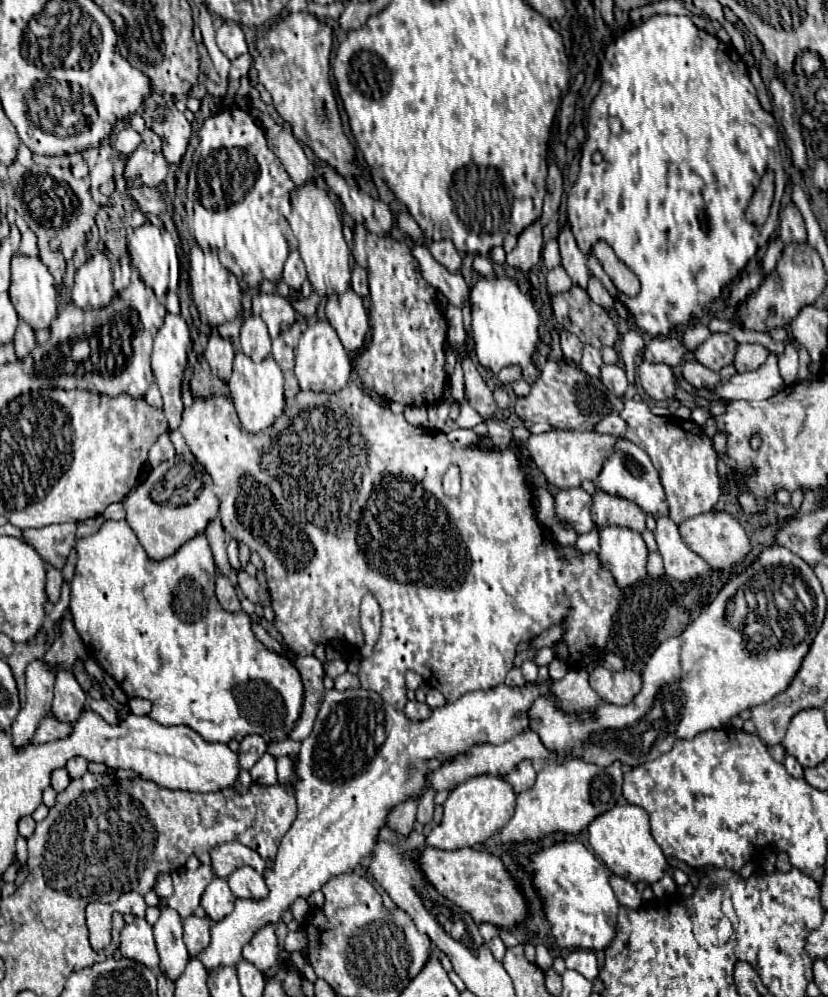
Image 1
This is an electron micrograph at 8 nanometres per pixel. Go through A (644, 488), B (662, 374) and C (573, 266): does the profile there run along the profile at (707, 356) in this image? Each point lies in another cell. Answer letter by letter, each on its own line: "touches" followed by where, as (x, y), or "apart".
A: apart
B: apart
C: apart

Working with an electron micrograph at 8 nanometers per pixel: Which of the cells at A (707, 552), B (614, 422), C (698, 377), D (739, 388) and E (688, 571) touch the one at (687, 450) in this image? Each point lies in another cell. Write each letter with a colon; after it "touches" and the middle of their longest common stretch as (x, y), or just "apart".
A: touches (695, 516)
B: touches (625, 424)
C: apart
D: apart
E: touches (672, 520)

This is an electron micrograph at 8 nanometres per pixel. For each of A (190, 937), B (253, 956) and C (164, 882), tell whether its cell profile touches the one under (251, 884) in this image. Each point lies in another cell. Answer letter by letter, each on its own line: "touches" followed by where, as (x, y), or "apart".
A: apart
B: apart
C: apart

